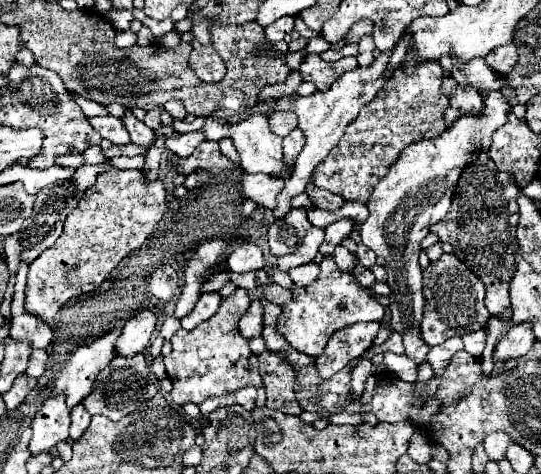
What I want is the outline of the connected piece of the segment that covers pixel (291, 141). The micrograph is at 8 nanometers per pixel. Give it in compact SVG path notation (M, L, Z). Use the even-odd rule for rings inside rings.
M295 128L289 136L283 138L283 156L287 160L287 166L295 164L295 158L299 156L303 142L305 142L305 138L303 138L303 132L299 128Z

